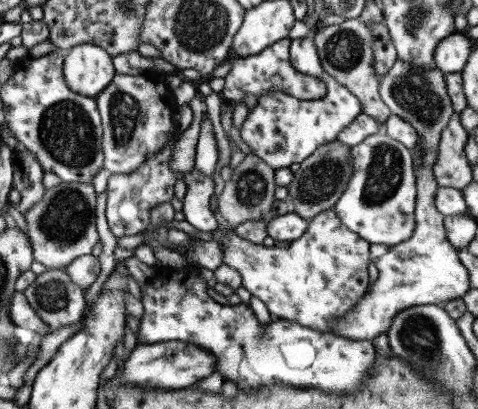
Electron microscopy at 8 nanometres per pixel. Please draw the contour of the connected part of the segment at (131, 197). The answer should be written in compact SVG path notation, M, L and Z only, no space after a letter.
M173 129L169 142L161 148L161 150L146 157L146 160L140 165L136 171L131 174L110 174L106 184L106 204L104 215L109 231L116 238L123 236L135 236L137 233L148 229L150 223L150 211L154 205L169 202L173 195L173 183L182 177L179 171L173 171L168 166L173 147L177 143L177 139L181 137L182 131Z

